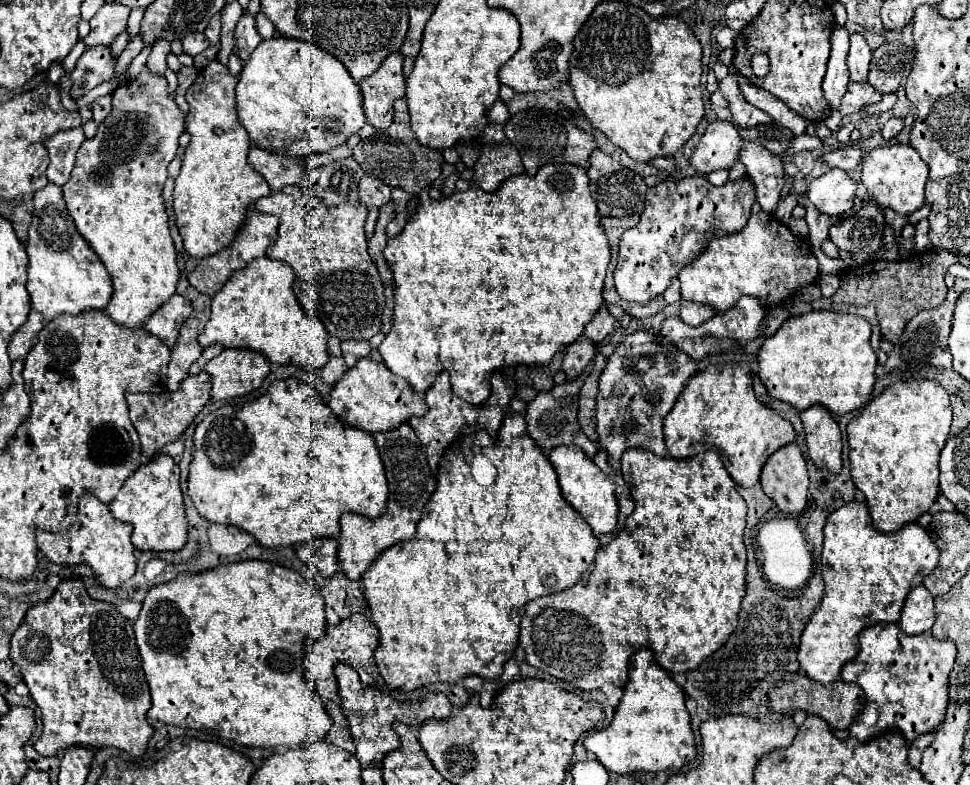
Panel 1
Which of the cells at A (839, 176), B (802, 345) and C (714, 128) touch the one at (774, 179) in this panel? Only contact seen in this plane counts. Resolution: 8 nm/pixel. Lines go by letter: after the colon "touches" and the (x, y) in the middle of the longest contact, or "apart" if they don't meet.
A: apart
B: apart
C: touches (740, 150)

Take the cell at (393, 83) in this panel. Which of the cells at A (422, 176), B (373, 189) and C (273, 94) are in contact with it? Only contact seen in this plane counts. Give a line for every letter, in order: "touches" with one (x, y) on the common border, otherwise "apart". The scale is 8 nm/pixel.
A: touches (393, 115)
B: apart
C: touches (361, 103)

